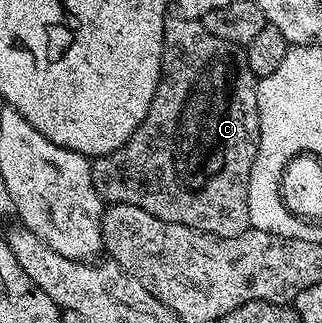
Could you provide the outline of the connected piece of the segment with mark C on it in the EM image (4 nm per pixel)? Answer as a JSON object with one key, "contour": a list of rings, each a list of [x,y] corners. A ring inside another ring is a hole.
{"contour":[[[180,16],[166,17],[165,31],[163,32],[161,79],[155,88],[151,108],[147,108],[147,116],[143,116],[139,128],[135,128],[135,132],[127,140],[127,144],[122,150],[116,150],[110,154],[104,154],[101,158],[92,159],[93,183],[98,194],[106,203],[131,204],[135,208],[143,208],[143,212],[151,212],[151,216],[159,216],[159,220],[164,222],[183,224],[187,228],[202,230],[205,234],[218,234],[221,238],[239,236],[244,230],[250,229],[249,213],[247,212],[247,188],[251,176],[251,164],[255,164],[255,152],[261,131],[261,121],[257,111],[258,81],[247,64],[242,47],[231,44],[227,40],[219,40],[219,36],[211,36],[211,32],[207,32],[204,21]]]}

